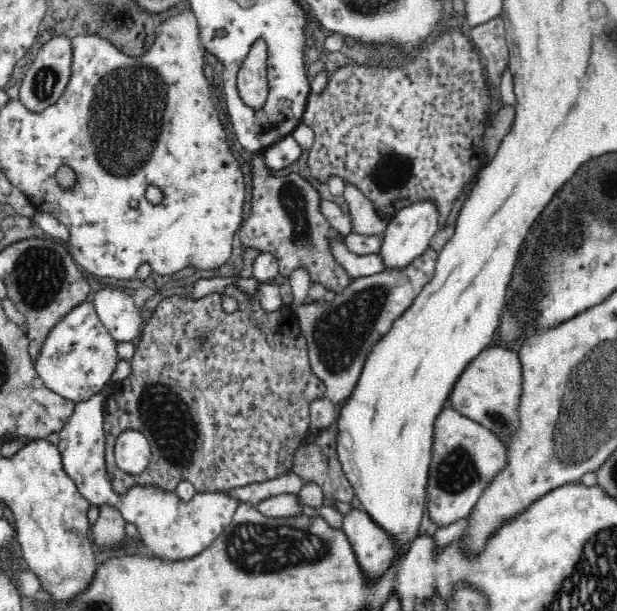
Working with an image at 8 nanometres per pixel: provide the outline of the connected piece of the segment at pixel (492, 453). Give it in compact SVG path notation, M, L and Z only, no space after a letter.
M444 409L437 417L436 441L430 468L427 494L433 521L448 526L468 516L481 499L485 489L509 469L509 448L505 440L486 426L460 414L456 409Z

